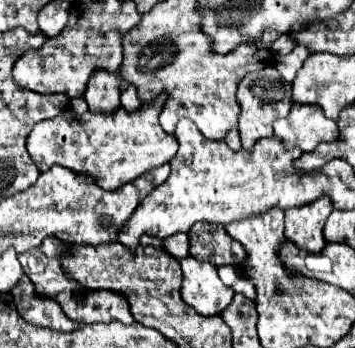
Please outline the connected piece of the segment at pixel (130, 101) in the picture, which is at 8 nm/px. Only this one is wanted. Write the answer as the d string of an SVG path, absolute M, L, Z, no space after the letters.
M128 84L126 88L124 88L124 92L122 92L122 102L120 102L120 106L124 106L128 112L132 112L132 110L138 110L140 108L140 98L138 98L138 92Z

